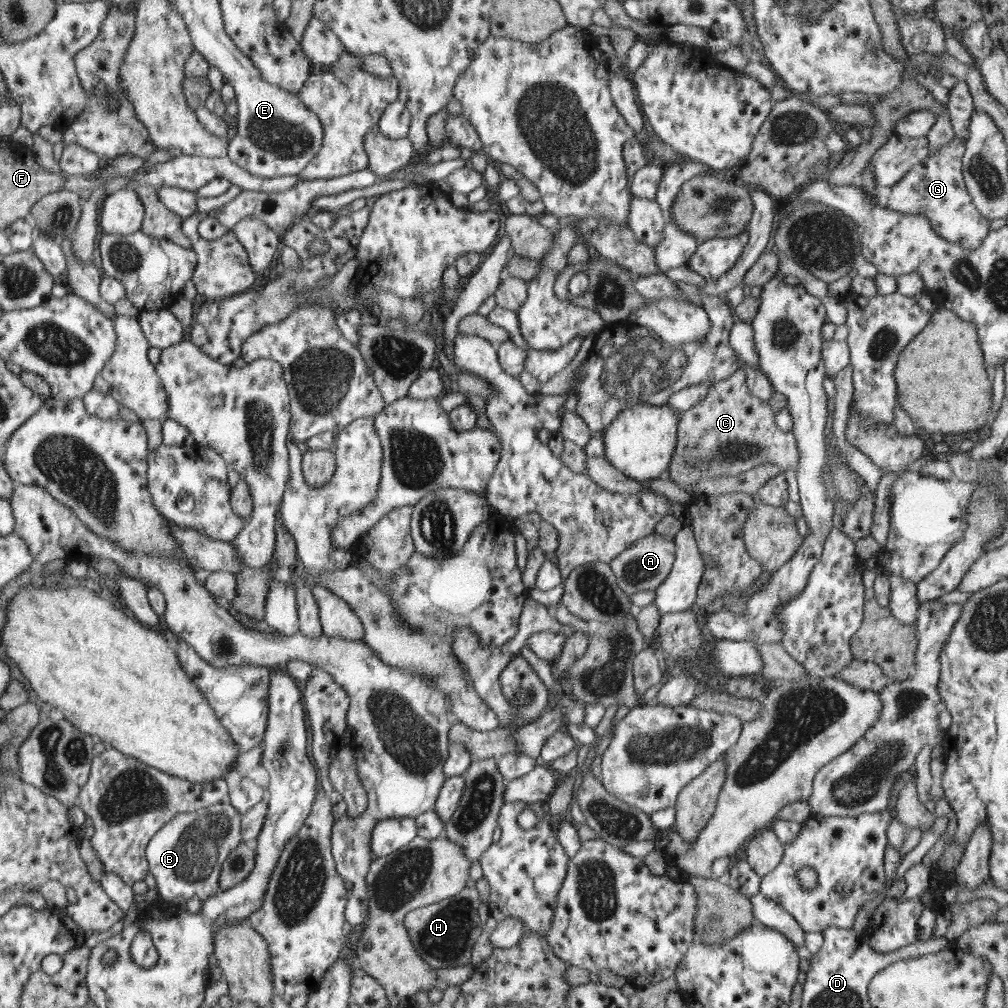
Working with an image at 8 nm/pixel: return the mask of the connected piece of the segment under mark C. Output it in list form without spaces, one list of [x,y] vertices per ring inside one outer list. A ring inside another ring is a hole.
[[[742,369],[734,372],[732,376],[726,378],[724,381],[715,382],[713,388],[710,390],[710,393],[703,402],[700,402],[697,406],[694,406],[683,413],[681,423],[678,424],[678,450],[674,451],[674,456],[670,459],[670,467],[668,467],[667,474],[668,478],[670,478],[670,480],[674,480],[677,485],[680,485],[686,493],[691,495],[691,498],[692,496],[698,496],[692,492],[692,488],[694,488],[694,486],[696,486],[702,478],[709,479],[718,478],[718,476],[734,476],[736,474],[740,474],[740,472],[746,472],[747,470],[754,468],[754,466],[758,466],[766,462],[776,464],[782,473],[788,469],[792,469],[795,472],[796,469],[798,469],[798,459],[800,459],[800,456],[798,456],[798,447],[794,446],[794,438],[790,438],[792,434],[784,434],[784,432],[778,428],[775,422],[774,410],[772,410],[769,402],[766,400],[760,400],[760,398],[757,398],[754,394],[751,394],[750,390],[748,390],[748,386],[746,385],[746,379],[746,372]]]

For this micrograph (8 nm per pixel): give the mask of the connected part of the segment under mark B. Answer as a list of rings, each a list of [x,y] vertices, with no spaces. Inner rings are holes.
[[[225,803],[180,813],[149,841],[145,849],[149,873],[156,879],[158,896],[175,906],[190,899],[206,901],[220,887],[221,869],[232,850],[240,845],[240,812]]]

